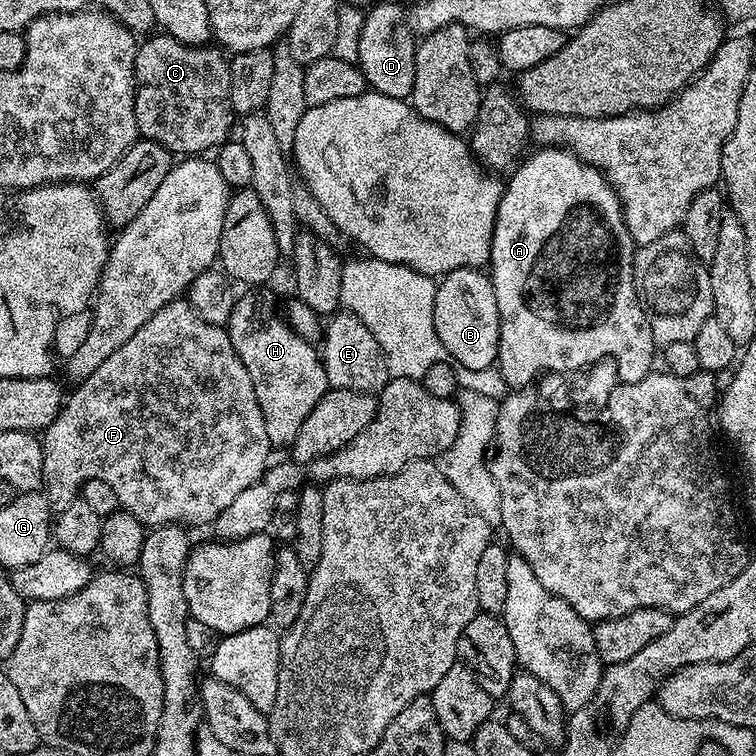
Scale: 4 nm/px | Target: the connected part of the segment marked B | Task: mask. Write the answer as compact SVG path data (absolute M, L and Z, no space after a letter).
M459 268L447 272L442 277L437 283L434 298L434 330L438 330L438 342L446 346L449 357L460 368L486 370L495 365L500 319L498 298L494 298L492 277L487 271L478 268Z

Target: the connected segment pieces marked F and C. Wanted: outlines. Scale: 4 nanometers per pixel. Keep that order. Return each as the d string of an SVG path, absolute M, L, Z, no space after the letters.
M187 299L171 300L166 306L162 306L162 310L158 310L158 314L154 314L154 318L150 318L150 322L146 322L146 326L142 326L142 330L138 330L138 334L134 334L134 338L130 338L126 346L118 346L118 350L114 350L114 354L110 354L110 358L106 358L106 362L102 362L102 366L98 366L94 374L90 374L90 378L79 381L73 388L76 389L73 392L71 389L70 395L65 399L64 406L54 418L54 422L50 422L50 426L42 432L44 445L42 491L48 503L51 504L53 513L58 514L66 510L70 502L77 500L80 487L87 480L102 478L102 482L116 485L120 508L134 514L134 518L138 518L146 526L157 524L211 525L218 518L218 514L222 514L222 510L226 510L226 506L230 506L230 502L234 502L234 498L238 498L238 494L246 490L246 486L254 486L254 482L258 482L258 478L262 478L264 471L270 467L268 452L273 451L273 446L270 438L266 438L266 422L262 418L262 410L254 394L254 382L250 382L250 374L246 374L246 366L242 366L242 358L238 358L230 342L227 327L208 324L195 312Z
M164 32L157 34L143 39L137 45L135 54L134 112L137 133L145 140L158 142L176 156L198 156L207 153L204 152L206 150L213 151L229 139L232 122L236 120L230 102L229 61L221 49L180 43Z

